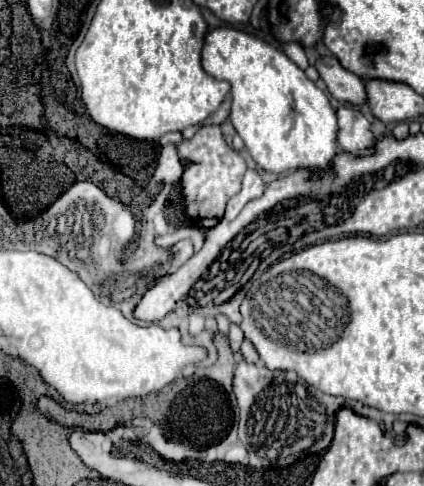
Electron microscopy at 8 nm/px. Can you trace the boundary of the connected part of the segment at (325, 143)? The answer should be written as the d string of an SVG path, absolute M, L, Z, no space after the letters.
M211 27L203 39L201 65L211 77L229 81L229 119L261 169L285 173L299 167L329 167L337 153L335 109L281 49L235 27Z

